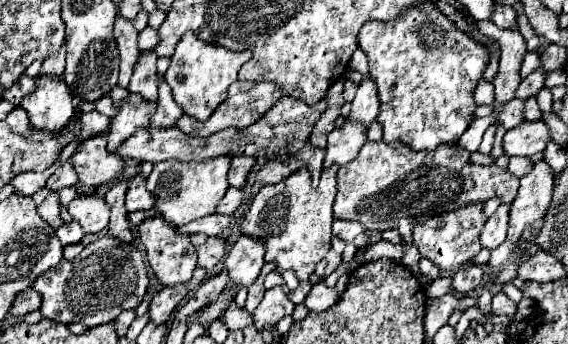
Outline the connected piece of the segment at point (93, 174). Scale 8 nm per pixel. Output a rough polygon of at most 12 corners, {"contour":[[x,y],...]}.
{"contour":[[95,134],[81,142],[71,164],[85,186],[115,180],[123,160]]}

